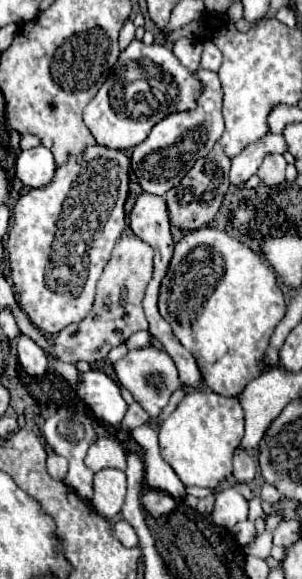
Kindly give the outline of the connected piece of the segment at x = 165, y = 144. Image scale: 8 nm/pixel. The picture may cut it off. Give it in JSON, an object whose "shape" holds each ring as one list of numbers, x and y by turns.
{"shape":[[197,70,197,76,203,80,205,90,197,102,197,110,185,112,185,114,171,114,169,118,161,120,157,126,153,126,149,138,141,142,141,146,135,146,131,156,131,168,135,176,139,178,139,184,145,192,165,196,167,190,177,186,181,178,193,168,197,158,203,158,209,154,213,144,223,134,223,116,221,116,221,84,215,72,209,70]]}

